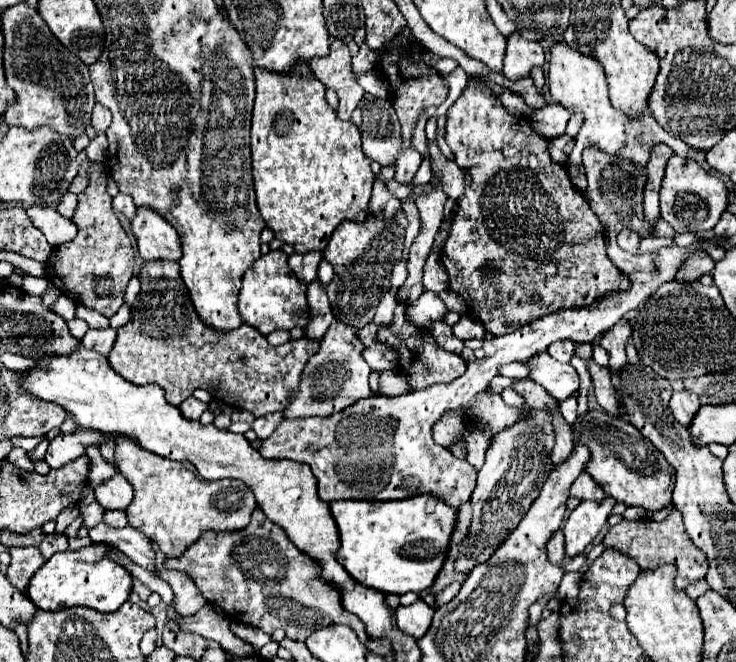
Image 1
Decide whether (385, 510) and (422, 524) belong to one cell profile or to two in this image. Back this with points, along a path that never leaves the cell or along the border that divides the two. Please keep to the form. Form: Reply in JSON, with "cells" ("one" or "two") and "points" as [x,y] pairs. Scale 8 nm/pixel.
{"cells":"one","points":[[404,519]]}

